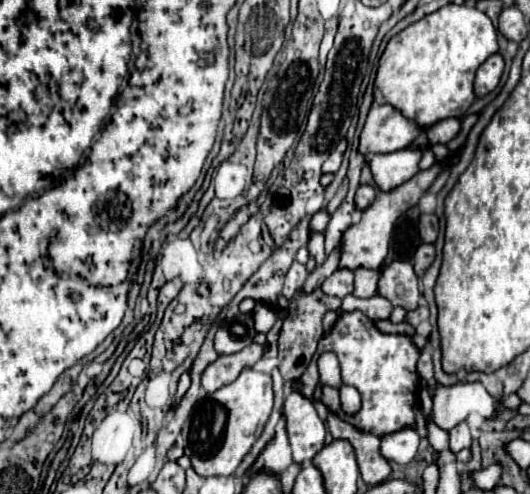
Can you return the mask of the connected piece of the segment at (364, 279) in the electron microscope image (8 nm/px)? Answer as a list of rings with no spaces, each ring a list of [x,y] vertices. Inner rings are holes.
[[[357,268],[355,270],[355,290],[353,290],[353,296],[359,296],[359,298],[375,296],[377,294],[375,292],[377,280],[379,280],[379,270]]]

